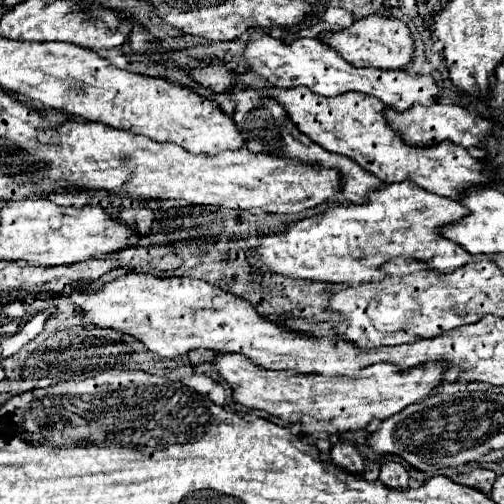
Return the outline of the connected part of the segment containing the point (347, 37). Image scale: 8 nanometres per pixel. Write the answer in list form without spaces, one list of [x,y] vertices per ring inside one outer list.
[[[369,15],[357,19],[351,27],[337,33],[323,33],[321,41],[327,41],[341,57],[355,67],[375,67],[375,69],[401,69],[413,61],[415,41],[405,21],[385,17],[385,15]]]

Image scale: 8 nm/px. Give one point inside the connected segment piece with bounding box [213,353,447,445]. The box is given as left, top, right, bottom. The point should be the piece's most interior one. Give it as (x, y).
(323, 406)

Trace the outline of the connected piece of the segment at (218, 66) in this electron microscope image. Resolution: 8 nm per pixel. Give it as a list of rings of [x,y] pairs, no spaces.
[[[211,59],[211,63],[207,63],[205,67],[199,67],[199,69],[189,69],[187,71],[191,73],[191,77],[207,87],[207,89],[213,89],[215,93],[221,93],[223,89],[231,87],[233,85],[233,79],[235,79],[235,73],[227,69],[227,65],[219,59]]]

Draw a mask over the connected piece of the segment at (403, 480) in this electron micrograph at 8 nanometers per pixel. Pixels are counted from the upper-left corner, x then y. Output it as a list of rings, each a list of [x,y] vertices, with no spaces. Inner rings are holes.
[[[385,463],[381,467],[381,477],[379,481],[389,487],[389,489],[407,489],[407,481],[409,481],[409,475],[405,471],[403,465],[399,463]]]

